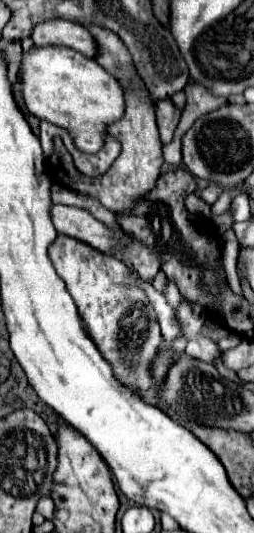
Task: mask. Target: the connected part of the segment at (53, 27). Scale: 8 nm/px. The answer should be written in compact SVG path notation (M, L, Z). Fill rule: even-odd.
M51 19L51 21L35 25L31 39L37 47L63 45L91 59L93 59L93 53L97 53L97 49L93 49L93 35L89 33L89 29L65 19Z

